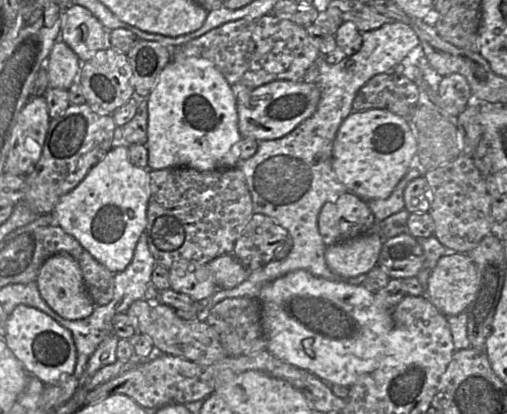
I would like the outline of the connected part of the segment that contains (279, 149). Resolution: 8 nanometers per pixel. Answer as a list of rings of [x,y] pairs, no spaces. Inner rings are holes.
[[[391,21],[383,26],[362,32],[361,49],[331,65],[320,58],[315,61],[320,67],[317,87],[321,92],[315,113],[285,136],[259,141],[256,153],[240,161],[252,198],[254,213],[264,214],[285,228],[293,242],[293,248],[283,260],[272,260],[266,266],[253,270],[248,278],[232,289],[216,289],[214,294],[201,304],[201,315],[219,302],[228,298],[258,298],[260,290],[268,283],[296,270],[306,270],[317,277],[331,281],[345,281],[360,285],[366,275],[343,278],[333,273],[325,261],[326,245],[318,230],[318,215],[326,202],[348,193],[333,170],[333,146],[342,122],[353,112],[353,101],[362,86],[373,76],[392,71],[408,53],[420,44],[414,29],[401,21]]]

